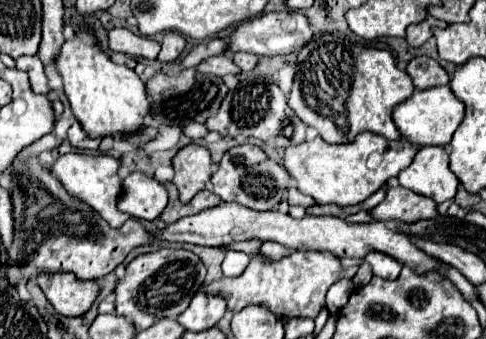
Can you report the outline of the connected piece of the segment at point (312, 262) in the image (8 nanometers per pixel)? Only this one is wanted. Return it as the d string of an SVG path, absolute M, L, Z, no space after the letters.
M294 250L284 260L276 264L260 264L260 256L252 256L248 268L238 278L220 278L204 290L214 294L228 296L228 310L234 314L250 304L266 304L276 316L280 318L316 318L318 312L324 308L324 298L328 288L342 280L352 278L358 266L342 268L340 260L330 252L316 252L316 250Z

